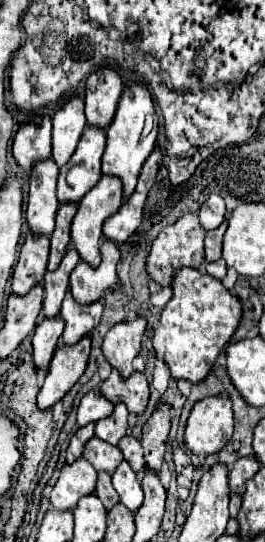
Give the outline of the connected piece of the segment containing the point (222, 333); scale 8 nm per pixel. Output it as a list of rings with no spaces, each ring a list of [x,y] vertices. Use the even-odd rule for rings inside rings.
[[[180,268],[172,282],[174,296],[160,314],[160,328],[152,336],[152,348],[172,372],[172,378],[188,380],[192,384],[204,380],[220,352],[228,346],[242,318],[242,304],[238,296],[224,288],[214,276],[200,274],[194,268]]]

